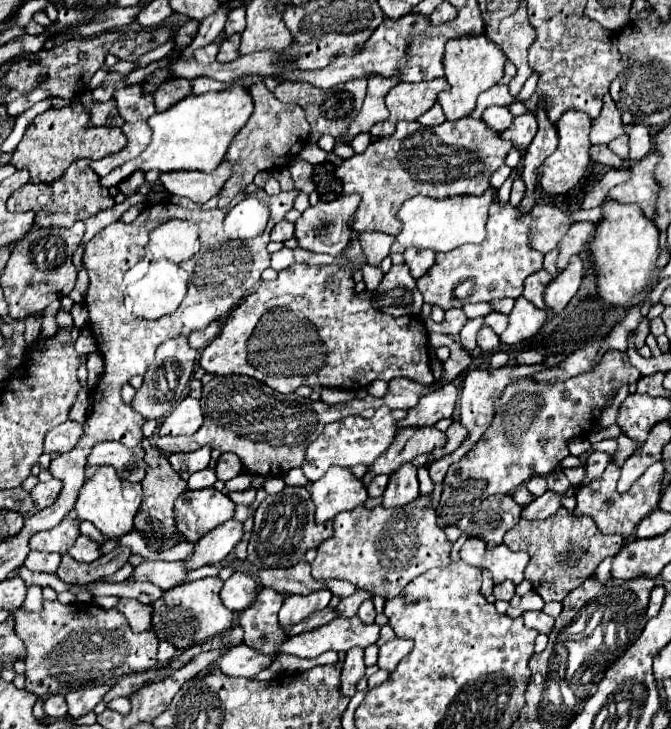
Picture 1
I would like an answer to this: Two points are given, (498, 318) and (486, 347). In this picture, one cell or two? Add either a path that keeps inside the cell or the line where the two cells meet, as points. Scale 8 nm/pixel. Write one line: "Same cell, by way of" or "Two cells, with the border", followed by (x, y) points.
Two cells, with the border (484, 324), (487, 327), (490, 327), (498, 336), (500, 336)

